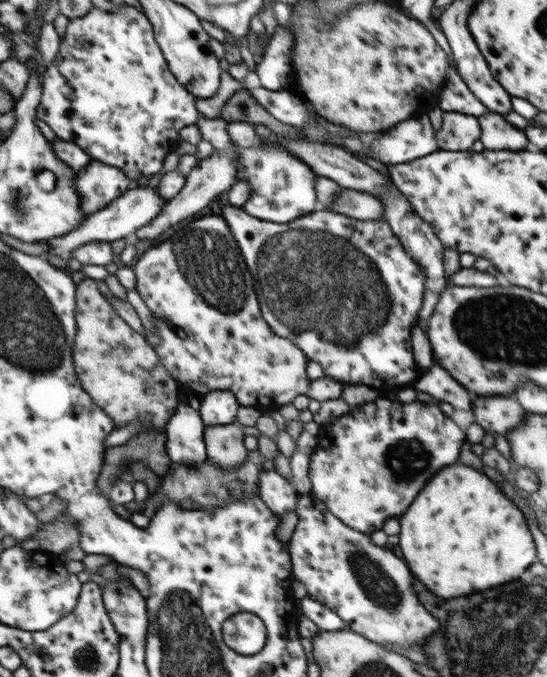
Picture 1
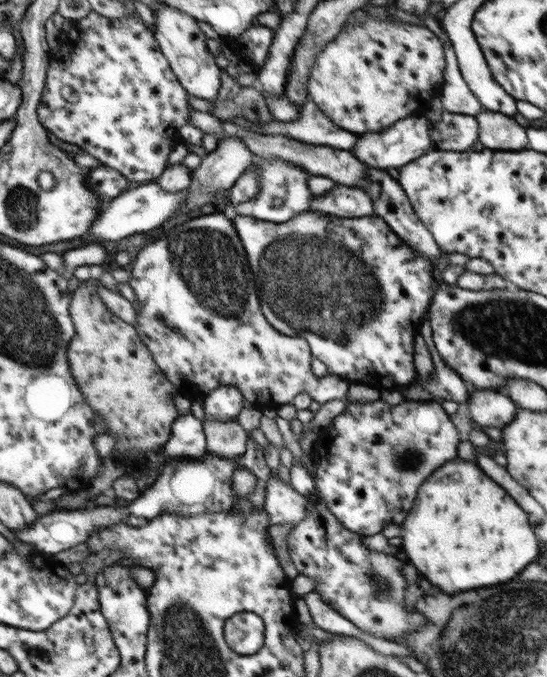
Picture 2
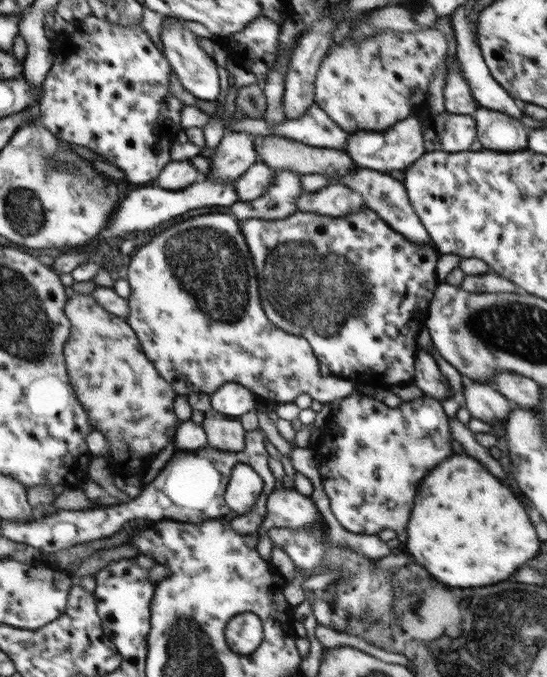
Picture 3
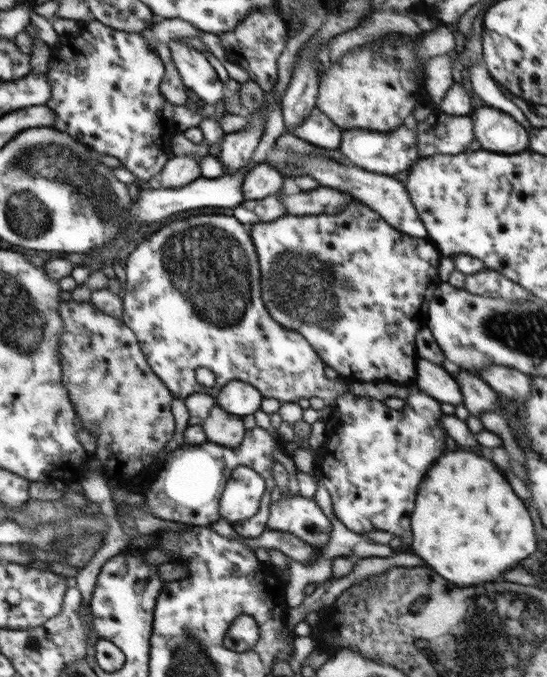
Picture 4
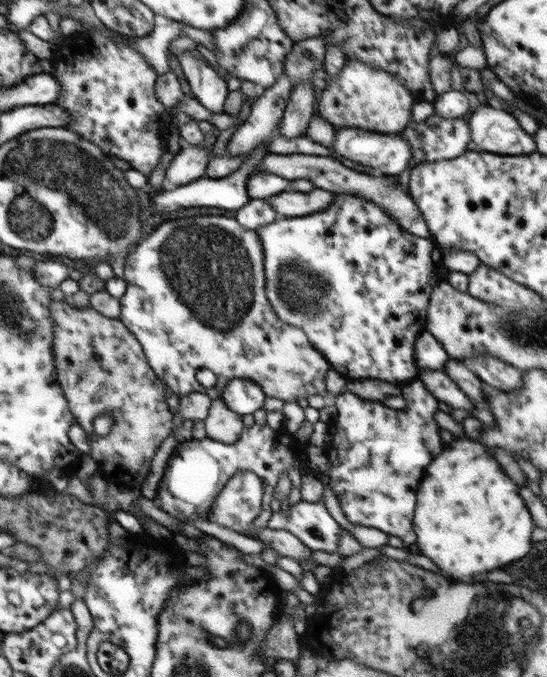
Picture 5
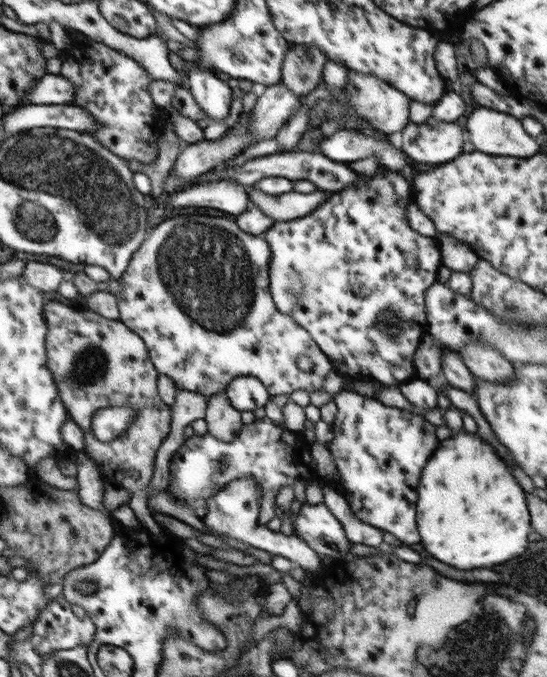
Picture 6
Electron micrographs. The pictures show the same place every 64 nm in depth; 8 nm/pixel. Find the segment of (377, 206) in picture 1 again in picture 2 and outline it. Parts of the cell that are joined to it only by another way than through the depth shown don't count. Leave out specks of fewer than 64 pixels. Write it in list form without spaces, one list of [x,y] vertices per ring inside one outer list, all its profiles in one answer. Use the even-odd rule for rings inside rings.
[[[338,185],[324,197],[315,197],[311,211],[322,211],[342,218],[364,218],[375,214],[372,198],[362,189]]]

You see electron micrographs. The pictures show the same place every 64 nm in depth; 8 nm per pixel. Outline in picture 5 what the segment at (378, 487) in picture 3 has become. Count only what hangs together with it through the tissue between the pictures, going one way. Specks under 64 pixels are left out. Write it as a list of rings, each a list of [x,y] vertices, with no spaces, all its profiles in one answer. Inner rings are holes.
[[[419,379],[402,385],[402,396],[406,400],[406,408],[396,410],[386,406],[382,401],[360,399],[351,392],[340,393],[332,400],[337,406],[334,434],[325,447],[331,461],[328,470],[328,484],[336,494],[344,516],[348,522],[356,526],[378,528],[387,535],[398,536],[407,546],[416,542],[416,534],[412,530],[412,516],[416,506],[417,485],[425,474],[425,468],[442,452],[444,447],[440,437],[440,428],[434,421],[434,414],[439,411],[438,399]]]

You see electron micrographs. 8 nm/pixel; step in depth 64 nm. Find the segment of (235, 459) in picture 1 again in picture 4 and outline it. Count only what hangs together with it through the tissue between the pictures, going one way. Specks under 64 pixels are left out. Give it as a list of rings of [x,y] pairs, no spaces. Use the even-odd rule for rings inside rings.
[[[215,404],[210,414],[202,420],[201,427],[207,434],[208,441],[230,449],[241,446],[247,429],[241,417],[222,410],[218,404]]]

